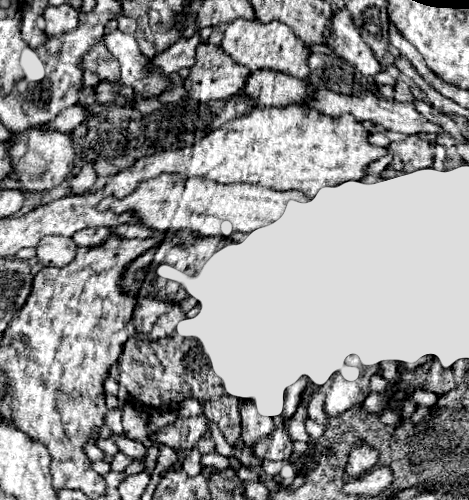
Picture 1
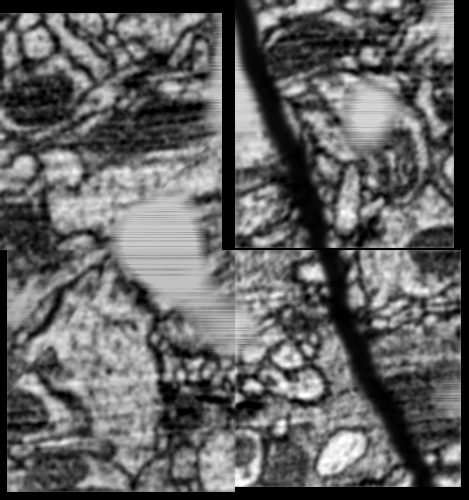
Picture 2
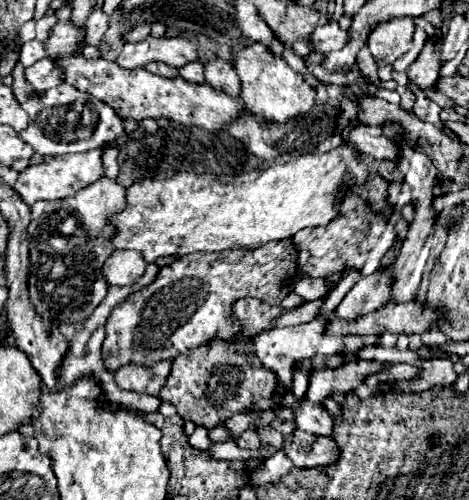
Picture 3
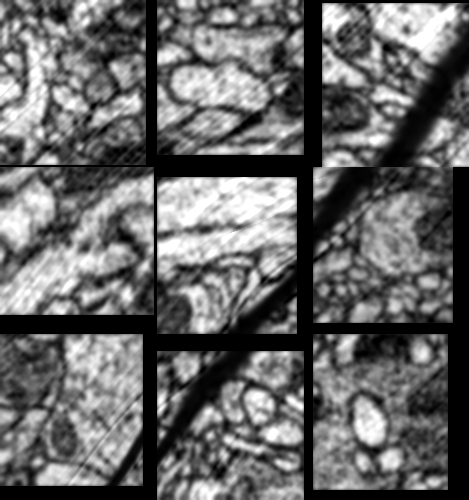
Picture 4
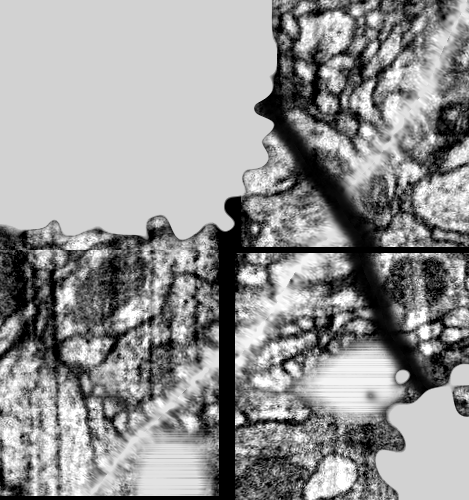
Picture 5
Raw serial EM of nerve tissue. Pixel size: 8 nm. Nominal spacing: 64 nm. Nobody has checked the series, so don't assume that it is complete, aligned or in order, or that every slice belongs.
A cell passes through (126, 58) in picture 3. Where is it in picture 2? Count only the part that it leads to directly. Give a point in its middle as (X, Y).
(160, 30)

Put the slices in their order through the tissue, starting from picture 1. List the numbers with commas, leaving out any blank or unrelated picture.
1, 4, 2, 5, 3

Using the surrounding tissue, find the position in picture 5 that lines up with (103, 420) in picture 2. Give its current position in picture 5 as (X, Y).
(38, 468)

